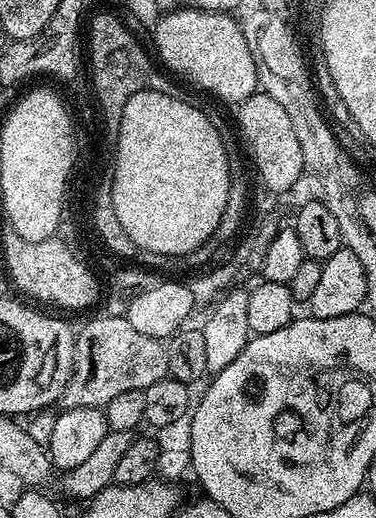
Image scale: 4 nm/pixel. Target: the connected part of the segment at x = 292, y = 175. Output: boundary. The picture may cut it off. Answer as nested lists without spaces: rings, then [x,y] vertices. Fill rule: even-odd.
[[[264,92],[253,93],[238,106],[238,129],[246,140],[246,149],[254,160],[254,169],[258,177],[274,193],[286,193],[294,184],[302,181],[304,155],[292,128],[292,119],[288,119],[284,107],[276,103]]]

